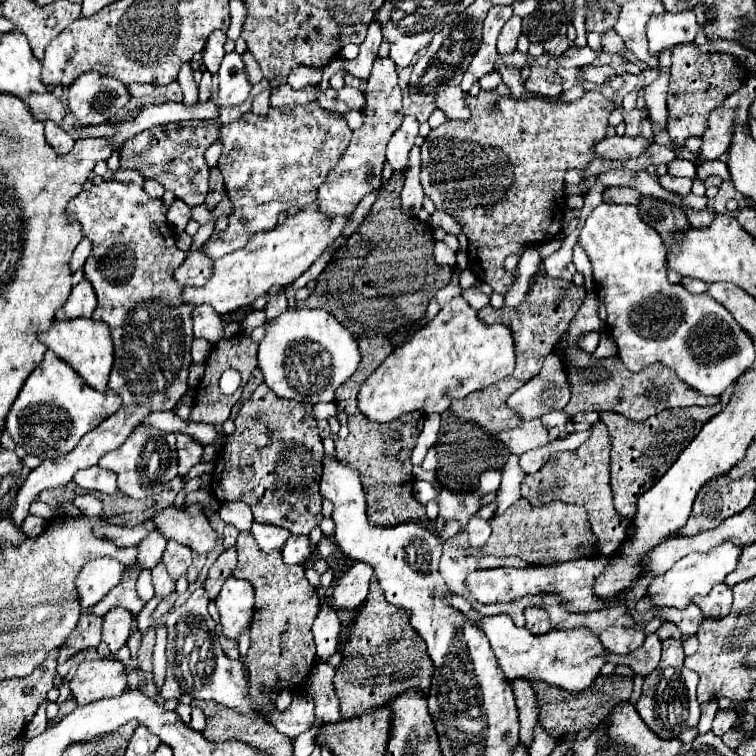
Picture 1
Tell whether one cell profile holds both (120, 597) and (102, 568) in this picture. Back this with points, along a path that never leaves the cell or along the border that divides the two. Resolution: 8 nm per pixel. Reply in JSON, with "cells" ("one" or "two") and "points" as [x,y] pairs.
{"cells":"two","points":[[82,609],[91,609],[95,604],[104,600],[105,596],[121,583],[126,567]]}

